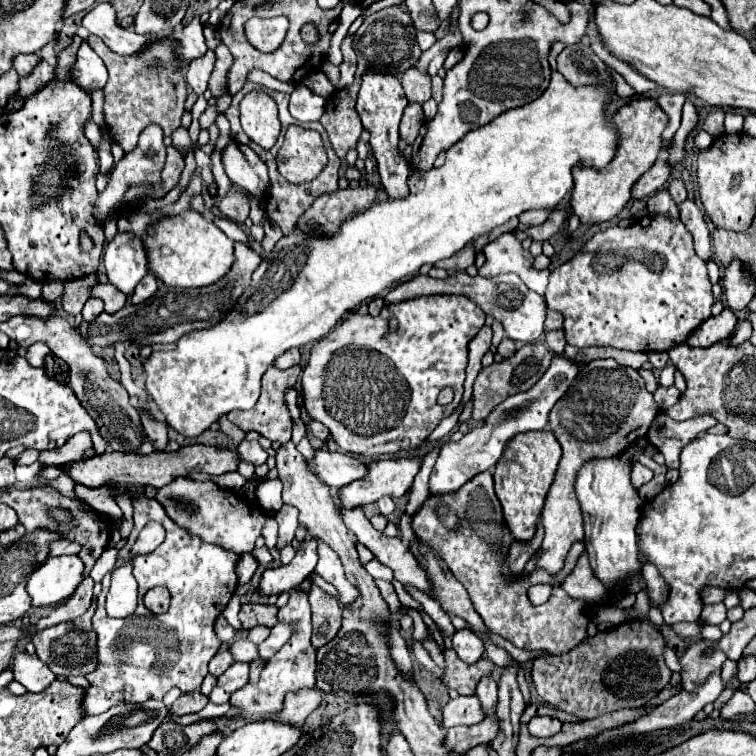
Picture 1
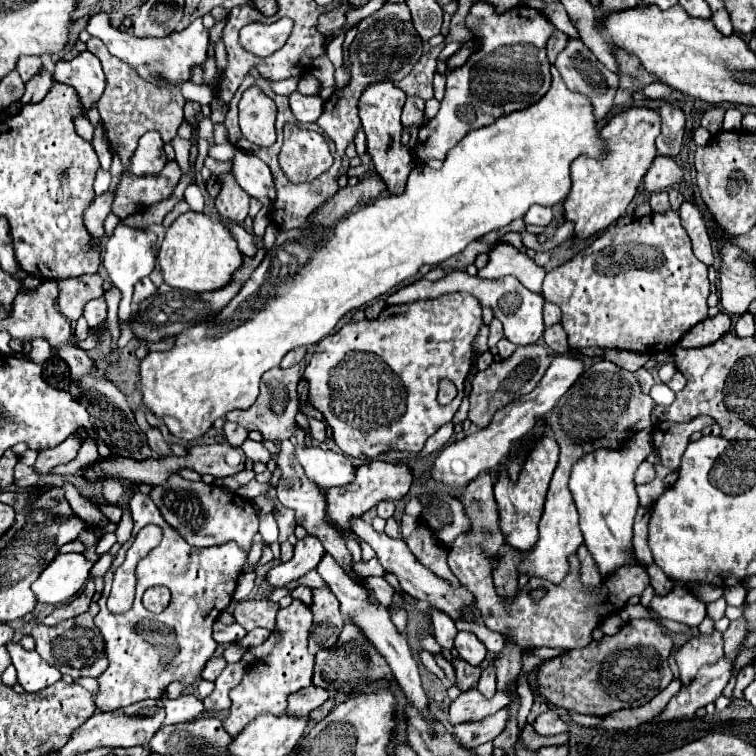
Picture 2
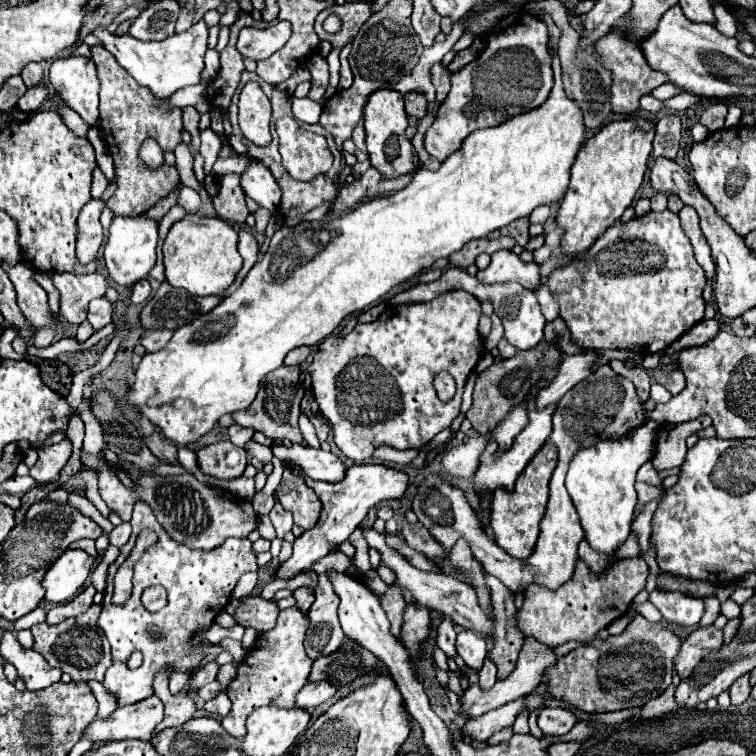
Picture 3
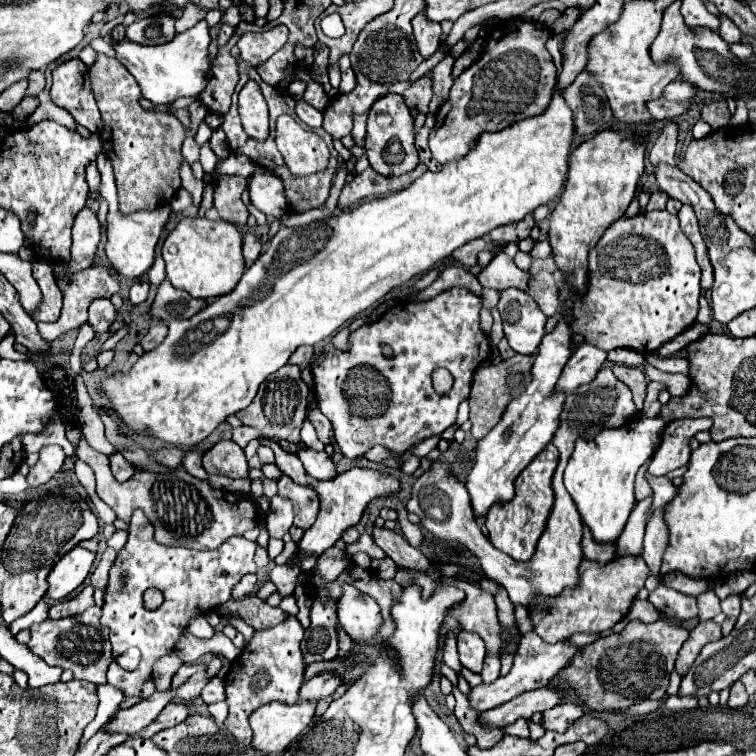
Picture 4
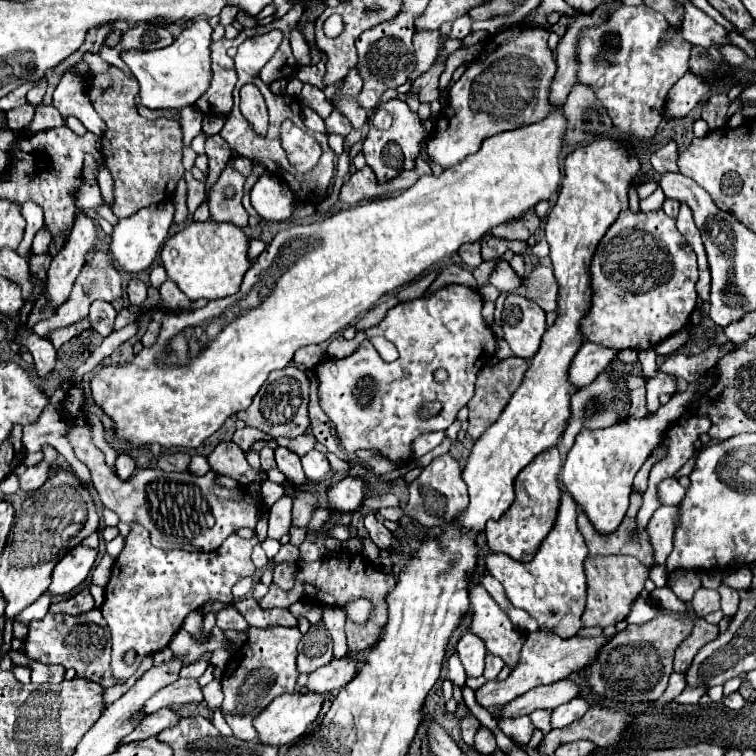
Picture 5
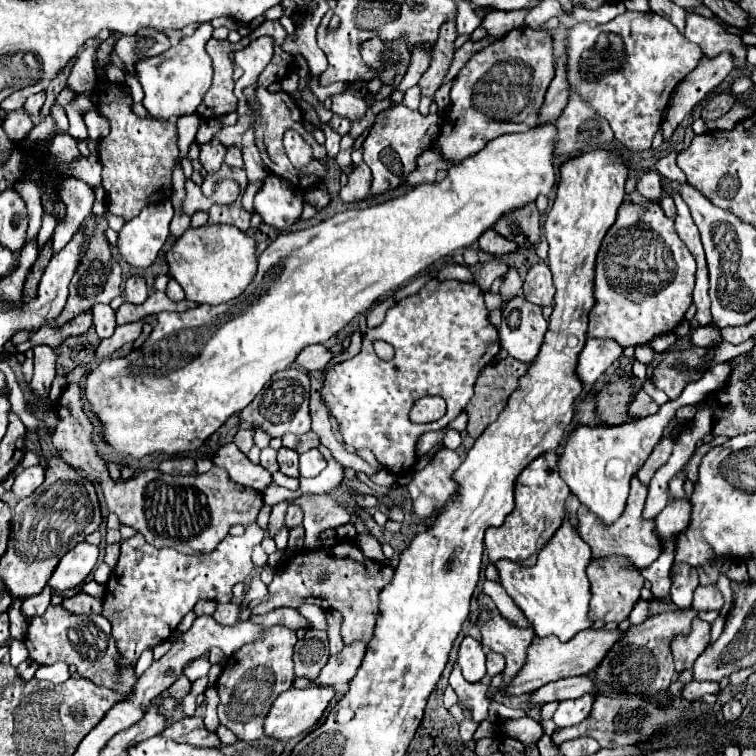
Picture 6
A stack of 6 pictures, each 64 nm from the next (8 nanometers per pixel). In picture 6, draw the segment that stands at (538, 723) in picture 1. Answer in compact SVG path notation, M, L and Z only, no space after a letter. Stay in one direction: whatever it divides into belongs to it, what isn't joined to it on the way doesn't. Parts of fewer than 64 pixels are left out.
M584 694L584 696L580 696L580 698L576 698L576 700L560 702L558 710L554 712L554 722L556 722L560 728L580 724L584 718L590 716L592 704L594 704L594 696L592 696L592 694Z

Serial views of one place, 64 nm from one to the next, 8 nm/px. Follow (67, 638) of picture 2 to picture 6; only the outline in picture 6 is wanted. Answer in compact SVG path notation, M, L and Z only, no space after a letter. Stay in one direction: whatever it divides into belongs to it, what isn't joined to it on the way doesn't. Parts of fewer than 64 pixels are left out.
M48 606L48 610L42 616L30 620L24 644L30 652L30 660L42 666L62 660L68 666L76 666L78 676L92 680L96 686L110 688L122 696L128 696L134 690L138 676L134 668L122 668L118 664L120 654L110 628L110 622L100 614L78 616L68 612L64 606Z

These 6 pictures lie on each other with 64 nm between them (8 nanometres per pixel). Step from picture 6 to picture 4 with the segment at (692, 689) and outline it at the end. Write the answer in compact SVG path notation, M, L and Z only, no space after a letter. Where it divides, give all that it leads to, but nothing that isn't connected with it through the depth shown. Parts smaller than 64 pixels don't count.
M670 696L662 708L670 708L670 710L688 710L688 708L696 708L698 700L694 698L686 698L686 696Z

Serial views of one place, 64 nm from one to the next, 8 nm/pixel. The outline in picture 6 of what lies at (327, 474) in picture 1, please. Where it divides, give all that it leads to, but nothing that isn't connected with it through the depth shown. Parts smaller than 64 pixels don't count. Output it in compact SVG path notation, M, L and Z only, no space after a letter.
M310 448L308 452L300 454L300 464L298 464L298 474L300 478L314 478L326 468L326 460L320 454L318 448Z

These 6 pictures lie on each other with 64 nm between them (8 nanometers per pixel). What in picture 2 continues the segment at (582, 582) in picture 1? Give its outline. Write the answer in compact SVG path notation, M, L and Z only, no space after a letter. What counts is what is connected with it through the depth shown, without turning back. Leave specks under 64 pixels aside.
M582 544L576 554L578 554L580 564L582 564L582 570L580 570L580 580L582 580L582 584L586 584L586 586L598 586L598 584L602 582L602 576L600 576L600 572L598 572L598 566L596 566L594 558L590 556L588 548Z

